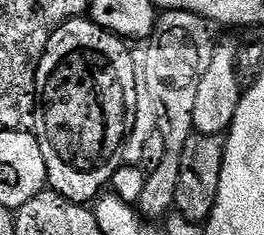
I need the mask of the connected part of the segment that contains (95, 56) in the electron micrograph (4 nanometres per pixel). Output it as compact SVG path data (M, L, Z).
M89 17L72 18L51 33L38 65L38 92L32 126L38 135L40 152L44 152L49 189L69 202L93 203L109 187L114 173L124 164L126 139L130 137L136 120L136 76L139 73L136 58L130 55L126 46L129 45L117 34L101 30Z

